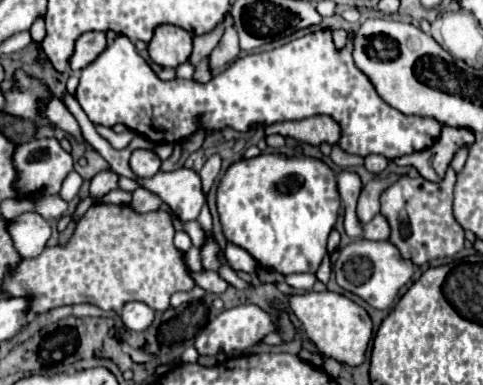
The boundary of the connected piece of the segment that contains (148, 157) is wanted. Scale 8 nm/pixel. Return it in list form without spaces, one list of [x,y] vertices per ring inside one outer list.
[[[135,150],[129,158],[129,168],[141,178],[155,176],[159,172],[159,166],[161,160],[153,150]]]

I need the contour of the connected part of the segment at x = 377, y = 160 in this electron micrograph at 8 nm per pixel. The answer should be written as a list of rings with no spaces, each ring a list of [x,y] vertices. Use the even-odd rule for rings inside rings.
[[[369,154],[365,158],[365,168],[373,174],[381,174],[385,168],[387,168],[387,160],[383,156],[377,156],[377,154]]]

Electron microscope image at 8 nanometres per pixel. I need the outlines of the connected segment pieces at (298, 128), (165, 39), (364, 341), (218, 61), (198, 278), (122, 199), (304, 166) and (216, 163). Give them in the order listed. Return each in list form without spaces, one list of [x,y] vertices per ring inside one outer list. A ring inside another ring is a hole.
[[[311,116],[299,122],[279,122],[267,126],[265,130],[265,134],[281,134],[311,146],[319,146],[321,142],[337,144],[339,132],[339,124],[331,116]]]
[[[159,26],[149,42],[149,56],[155,64],[163,68],[177,68],[187,62],[193,50],[191,34],[179,26]]]
[[[329,290],[291,294],[287,300],[289,300],[289,308],[299,318],[303,332],[323,356],[331,356],[345,366],[359,366],[363,362],[369,338],[373,334],[373,324],[369,314],[359,304],[345,298],[343,294]]]
[[[227,26],[225,28],[225,34],[221,38],[221,42],[217,44],[217,48],[211,52],[209,60],[211,60],[211,68],[221,68],[225,64],[231,64],[237,56],[239,56],[241,48],[239,48],[239,40],[237,40],[237,32]]]
[[[201,270],[201,272],[191,272],[191,278],[195,280],[197,286],[201,286],[203,290],[213,292],[213,294],[223,294],[225,288],[229,286],[217,272],[205,272],[205,270]]]
[[[113,190],[105,196],[107,204],[129,204],[131,202],[131,192],[123,192],[123,190]]]
[[[261,154],[251,160],[239,160],[229,166],[217,188],[217,210],[227,242],[247,250],[261,266],[285,276],[293,272],[317,272],[327,254],[327,236],[337,222],[339,206],[341,200],[333,170],[323,160],[309,156],[289,158],[283,154]]]
[[[213,154],[205,162],[203,168],[201,168],[199,176],[201,176],[201,184],[203,184],[203,192],[205,192],[205,194],[211,190],[211,186],[213,186],[213,182],[215,182],[217,174],[220,173],[221,165],[222,161],[220,155]]]

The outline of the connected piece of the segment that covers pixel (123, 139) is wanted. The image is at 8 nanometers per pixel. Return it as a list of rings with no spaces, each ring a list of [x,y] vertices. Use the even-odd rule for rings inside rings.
[[[95,126],[95,130],[97,130],[97,134],[101,136],[101,138],[105,138],[115,150],[121,150],[121,148],[125,148],[131,140],[133,140],[133,132],[129,132],[129,130],[125,130],[123,134],[115,134],[111,128],[105,128],[105,126]]]

